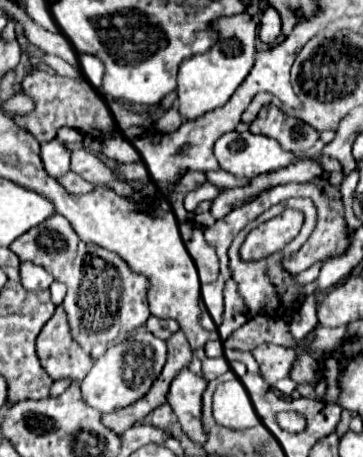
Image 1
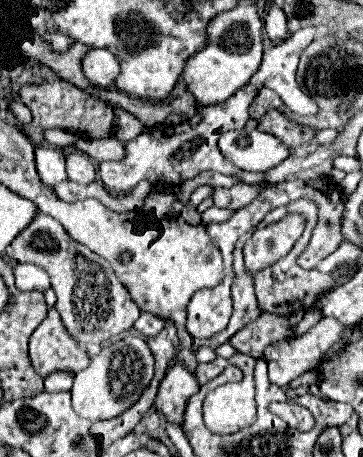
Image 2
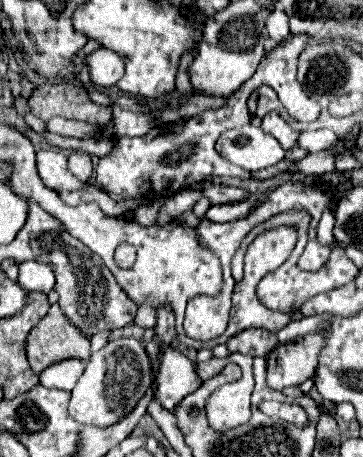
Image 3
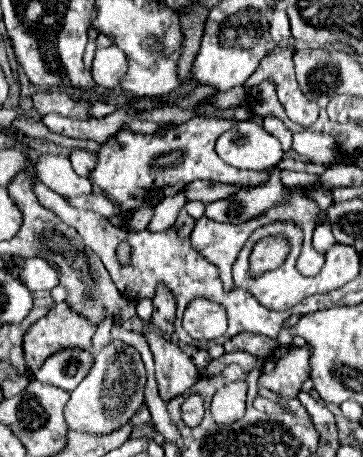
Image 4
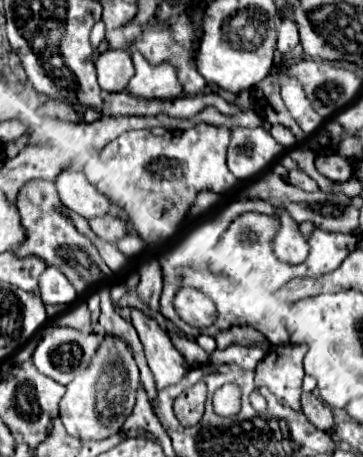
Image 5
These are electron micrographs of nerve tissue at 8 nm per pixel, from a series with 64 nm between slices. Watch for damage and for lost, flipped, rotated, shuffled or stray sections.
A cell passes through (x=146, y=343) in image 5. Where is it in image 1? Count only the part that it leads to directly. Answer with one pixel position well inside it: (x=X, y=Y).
(x=185, y=395)

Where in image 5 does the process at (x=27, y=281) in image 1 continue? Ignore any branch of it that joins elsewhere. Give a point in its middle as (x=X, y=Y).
(x=55, y=288)

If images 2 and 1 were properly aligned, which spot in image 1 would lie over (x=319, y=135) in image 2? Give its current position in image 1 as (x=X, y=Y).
(x=315, y=137)

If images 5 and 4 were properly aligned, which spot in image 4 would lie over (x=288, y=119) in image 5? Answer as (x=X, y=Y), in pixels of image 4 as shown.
(x=281, y=111)

